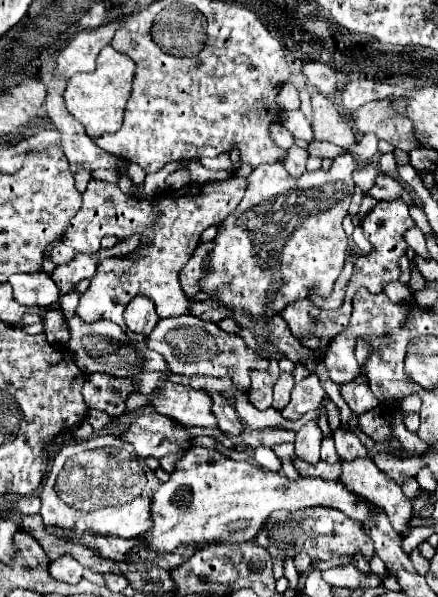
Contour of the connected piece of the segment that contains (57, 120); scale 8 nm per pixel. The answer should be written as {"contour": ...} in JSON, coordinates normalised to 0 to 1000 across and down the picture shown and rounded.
{"contour":[[[119,129],[110,139],[110,159],[105,159],[105,186],[110,196],[119,199],[123,213],[142,226],[142,243],[146,256],[160,270],[160,283],[174,293],[183,283],[260,283],[269,280],[274,263],[260,263],[228,250],[196,223],[192,213],[151,186],[146,179],[146,156],[151,136],[137,129]]]}

